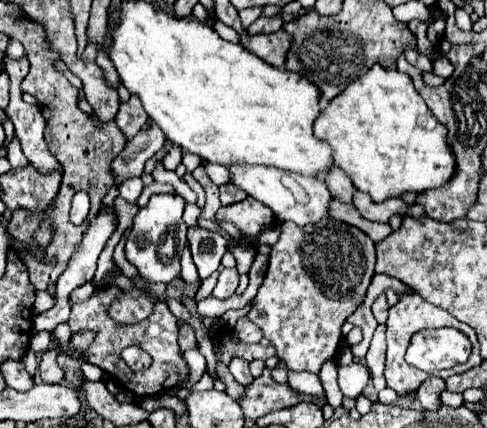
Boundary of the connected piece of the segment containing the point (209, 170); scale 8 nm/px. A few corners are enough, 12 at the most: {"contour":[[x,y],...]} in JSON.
{"contour":[[201,160],[205,174],[217,186],[229,182],[225,166]]}

